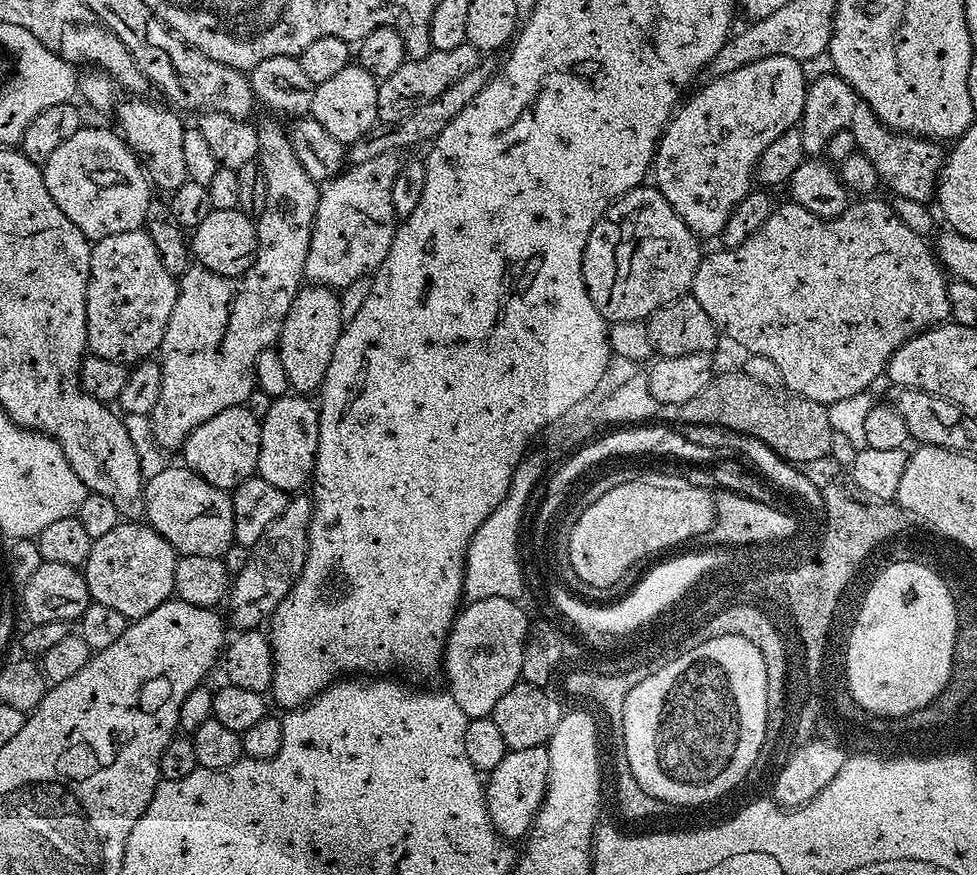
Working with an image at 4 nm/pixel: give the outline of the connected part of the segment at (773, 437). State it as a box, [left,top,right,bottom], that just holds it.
[674,370,831,465]

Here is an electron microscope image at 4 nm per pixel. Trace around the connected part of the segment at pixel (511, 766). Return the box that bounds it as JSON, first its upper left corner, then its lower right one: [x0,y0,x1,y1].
[484,744,550,842]

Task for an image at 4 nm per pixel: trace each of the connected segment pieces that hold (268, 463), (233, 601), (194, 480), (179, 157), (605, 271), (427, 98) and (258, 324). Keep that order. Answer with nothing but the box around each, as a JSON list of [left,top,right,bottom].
[[257,394,320,494],[226,494,312,630],[143,466,234,557],[114,98,188,194],[582,186,701,324],[378,42,482,124],[150,120,320,449]]

